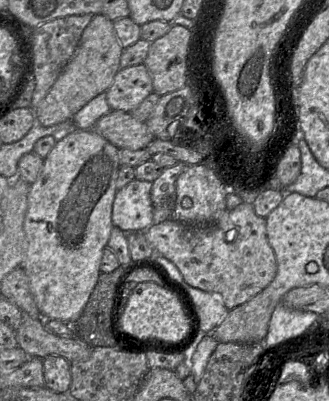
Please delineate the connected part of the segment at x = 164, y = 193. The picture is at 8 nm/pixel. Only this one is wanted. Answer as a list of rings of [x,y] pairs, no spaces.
[[[178,162],[174,166],[163,168],[161,175],[152,182],[151,201],[154,224],[172,218],[175,204],[175,183],[186,166],[191,165]]]

